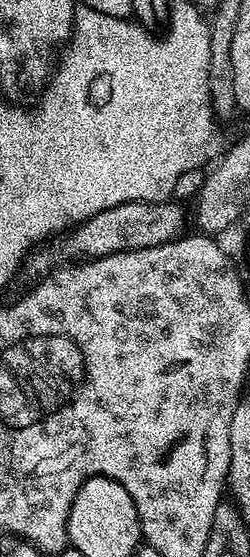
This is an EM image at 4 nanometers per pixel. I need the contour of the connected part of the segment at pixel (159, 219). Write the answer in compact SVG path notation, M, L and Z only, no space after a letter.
M173 199L128 201L119 203L119 207L107 207L107 211L99 211L99 215L87 219L82 225L72 226L71 231L58 236L52 243L38 248L24 262L24 272L29 272L33 279L40 279L58 263L77 263L82 259L106 257L123 251L139 251L147 247L159 247L168 241L175 241L186 232L185 208L184 204Z

